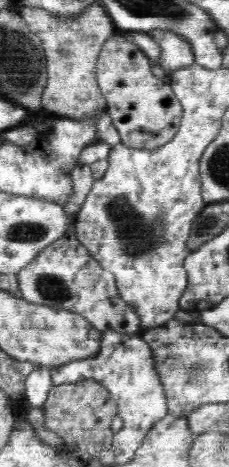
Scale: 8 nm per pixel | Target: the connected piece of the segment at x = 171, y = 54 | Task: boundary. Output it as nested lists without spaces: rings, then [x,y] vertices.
[[[156,29],[149,35],[160,45],[160,58],[157,59],[159,64],[156,70],[162,76],[195,64],[192,45],[188,44],[184,37],[166,29]]]

